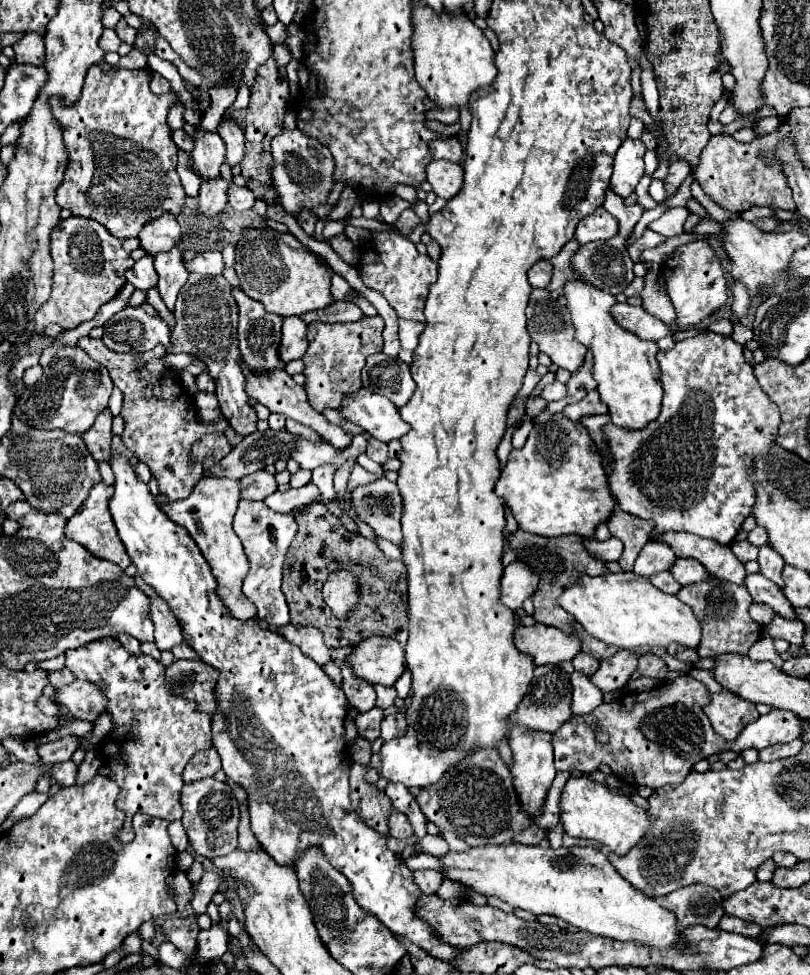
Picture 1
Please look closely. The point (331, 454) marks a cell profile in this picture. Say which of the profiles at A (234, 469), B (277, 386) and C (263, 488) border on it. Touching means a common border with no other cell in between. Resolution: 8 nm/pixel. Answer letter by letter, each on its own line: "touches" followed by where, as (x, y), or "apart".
A: touches (295, 446)
B: touches (335, 446)
C: apart

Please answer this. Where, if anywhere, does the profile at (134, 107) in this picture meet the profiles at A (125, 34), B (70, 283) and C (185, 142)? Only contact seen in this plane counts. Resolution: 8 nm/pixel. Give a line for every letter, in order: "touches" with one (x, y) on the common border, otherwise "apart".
A: apart
B: touches (100, 224)
C: touches (173, 140)

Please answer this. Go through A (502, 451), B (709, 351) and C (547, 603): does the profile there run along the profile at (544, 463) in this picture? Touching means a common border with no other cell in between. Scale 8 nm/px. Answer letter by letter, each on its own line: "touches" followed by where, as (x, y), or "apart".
A: touches (507, 460)
B: touches (610, 489)
C: touches (549, 536)

